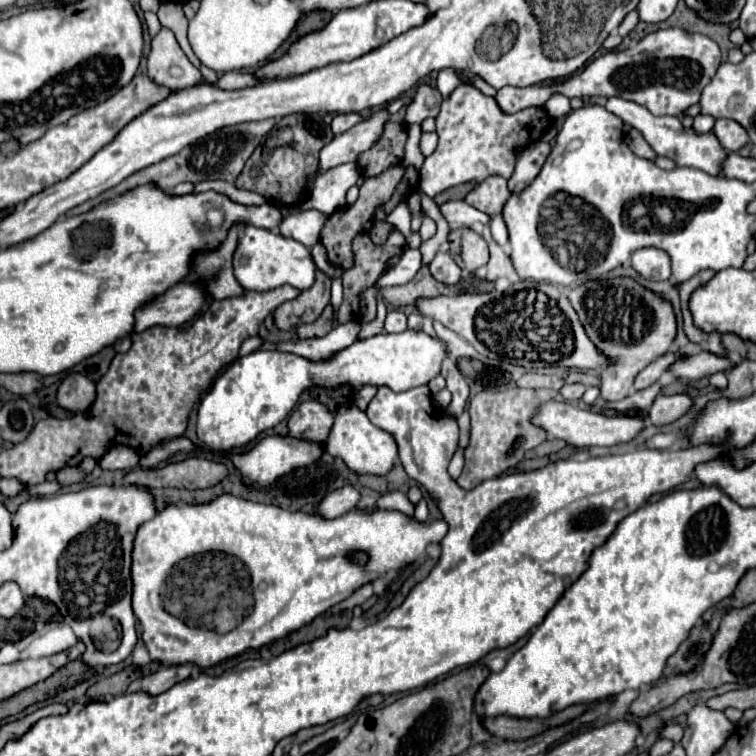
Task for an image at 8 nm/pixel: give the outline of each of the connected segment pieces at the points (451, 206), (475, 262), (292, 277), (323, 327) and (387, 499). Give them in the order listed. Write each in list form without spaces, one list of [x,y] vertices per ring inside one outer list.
[[[450,200],[450,202],[444,202],[440,206],[440,212],[442,216],[448,220],[448,224],[452,228],[460,228],[460,226],[470,226],[474,222],[482,222],[482,224],[488,224],[490,222],[490,216],[486,216],[484,212],[468,206],[466,202],[458,202],[458,200]]]
[[[462,228],[462,260],[466,270],[476,270],[478,266],[484,266],[488,262],[488,244],[480,234],[476,234],[470,228]]]
[[[252,224],[244,226],[238,246],[234,250],[234,276],[244,290],[264,292],[282,284],[290,284],[298,290],[306,290],[314,282],[314,272],[316,272],[316,264],[312,260],[310,250],[304,244],[274,234],[266,228],[256,228]]]
[[[328,308],[320,314],[320,318],[312,324],[302,324],[298,326],[296,334],[298,338],[322,338],[330,332],[330,318],[328,318]]]
[[[388,492],[384,496],[380,496],[378,500],[378,508],[386,508],[386,510],[400,510],[404,514],[414,514],[414,506],[408,500],[406,494],[402,492]]]

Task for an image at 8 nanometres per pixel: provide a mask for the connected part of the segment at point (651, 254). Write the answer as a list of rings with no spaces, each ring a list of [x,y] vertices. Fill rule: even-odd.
[[[640,248],[632,254],[632,268],[648,280],[668,280],[670,256],[660,248]]]

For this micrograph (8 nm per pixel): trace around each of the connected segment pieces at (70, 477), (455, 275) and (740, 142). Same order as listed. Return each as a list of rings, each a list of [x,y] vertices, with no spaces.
[[[62,468],[58,474],[56,474],[56,480],[60,484],[74,484],[74,482],[82,482],[84,480],[84,474],[78,470],[78,468]]]
[[[438,252],[436,258],[430,262],[430,272],[438,282],[444,282],[448,286],[456,286],[462,278],[460,266],[452,260],[448,252]]]
[[[726,118],[716,120],[712,134],[718,138],[720,146],[726,152],[738,152],[748,142],[748,134],[744,134],[744,128],[738,122],[732,122]]]

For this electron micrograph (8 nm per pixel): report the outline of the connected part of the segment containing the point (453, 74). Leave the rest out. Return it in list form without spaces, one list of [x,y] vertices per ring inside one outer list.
[[[450,68],[440,70],[440,72],[438,72],[436,82],[438,82],[436,86],[438,86],[438,90],[440,90],[440,94],[442,94],[442,98],[444,98],[444,100],[452,94],[452,90],[454,90],[456,86],[464,84],[464,80],[458,76],[458,72],[456,72],[456,70],[450,70]]]

